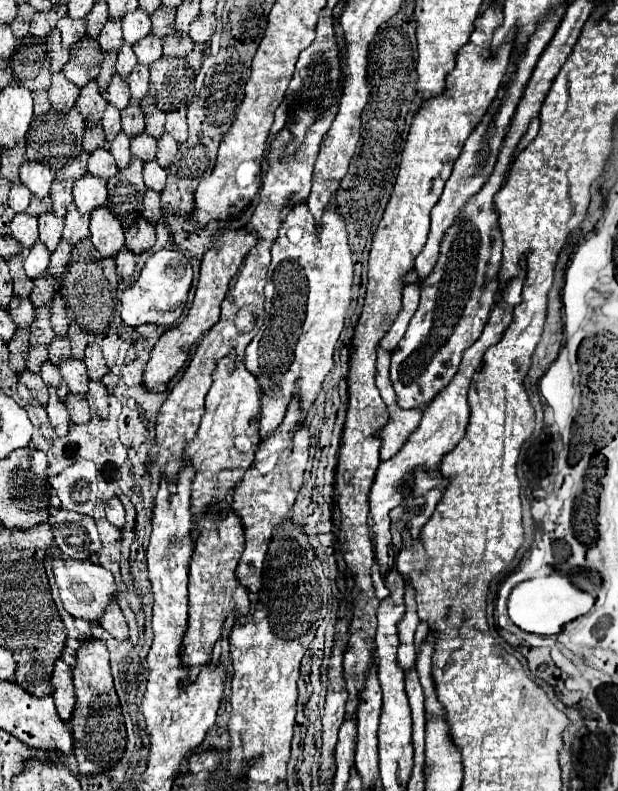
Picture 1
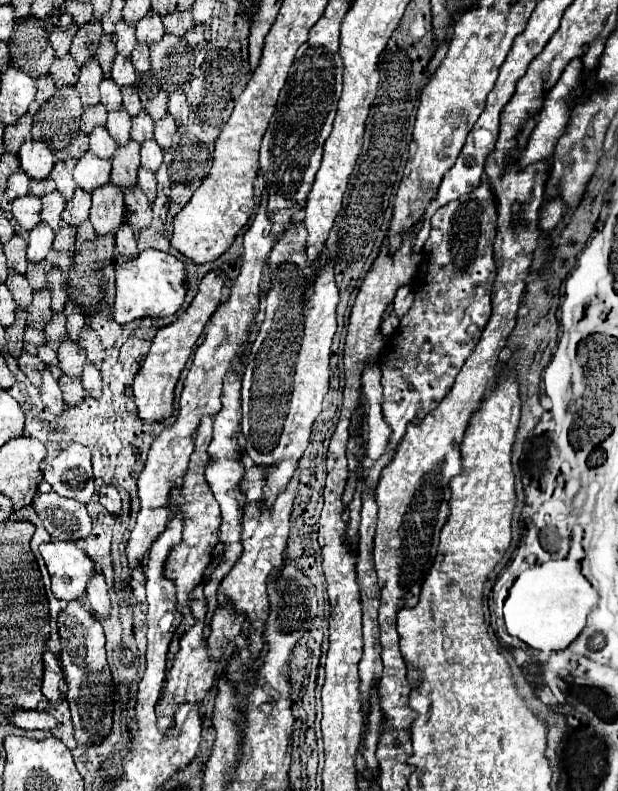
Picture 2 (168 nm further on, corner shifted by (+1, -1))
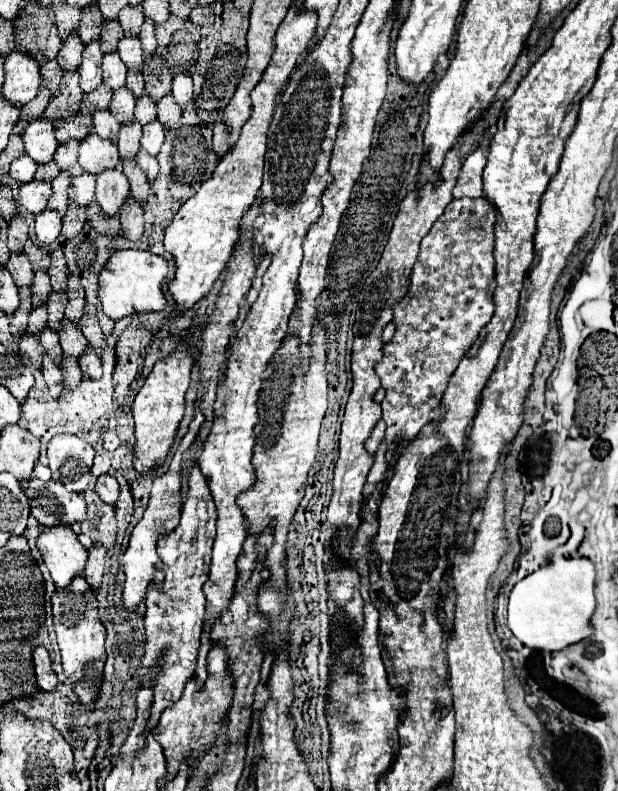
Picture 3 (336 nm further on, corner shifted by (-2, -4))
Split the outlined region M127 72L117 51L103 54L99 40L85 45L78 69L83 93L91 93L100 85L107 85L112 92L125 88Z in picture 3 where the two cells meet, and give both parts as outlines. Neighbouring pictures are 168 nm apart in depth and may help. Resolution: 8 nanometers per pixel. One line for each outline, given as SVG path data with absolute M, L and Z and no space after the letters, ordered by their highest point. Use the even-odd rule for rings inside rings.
M99 40L92 41L91 44L85 45L80 66L79 84L83 93L91 93L94 89L103 85L103 72L101 65L103 63L103 51Z
M117 51L103 54L101 72L103 72L103 85L107 85L112 92L125 88L128 71Z

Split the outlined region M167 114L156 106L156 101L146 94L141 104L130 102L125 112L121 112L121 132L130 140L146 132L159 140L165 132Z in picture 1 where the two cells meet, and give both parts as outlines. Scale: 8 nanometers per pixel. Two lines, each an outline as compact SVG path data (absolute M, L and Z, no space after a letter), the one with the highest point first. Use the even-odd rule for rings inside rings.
M146 94L140 106L145 117L145 132L152 136L153 139L159 140L165 132L167 114L156 106L156 101L150 94Z
M130 102L125 112L121 112L121 132L128 135L130 140L145 132L145 117L140 104Z

